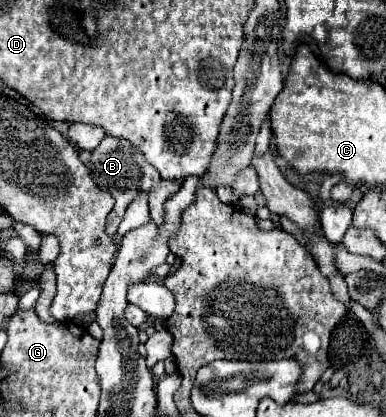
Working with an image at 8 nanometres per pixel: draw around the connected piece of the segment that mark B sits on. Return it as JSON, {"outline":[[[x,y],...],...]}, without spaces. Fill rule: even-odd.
{"outline":[[[105,135],[105,139],[99,143],[97,149],[91,151],[91,177],[99,189],[109,191],[115,199],[115,207],[107,217],[107,235],[115,235],[117,227],[127,211],[127,207],[133,203],[139,191],[149,193],[155,185],[159,185],[161,177],[159,171],[143,157],[143,153],[133,147],[127,139],[117,139],[113,135]]]}

